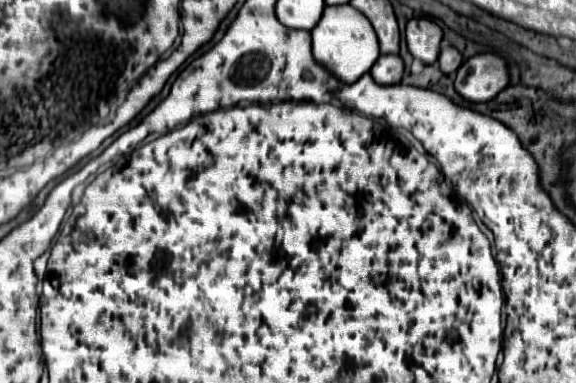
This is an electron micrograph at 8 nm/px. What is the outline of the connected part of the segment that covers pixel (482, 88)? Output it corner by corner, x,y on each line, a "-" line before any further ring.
476,54
456,72
454,90
468,102
488,102
508,86
506,62
496,54

